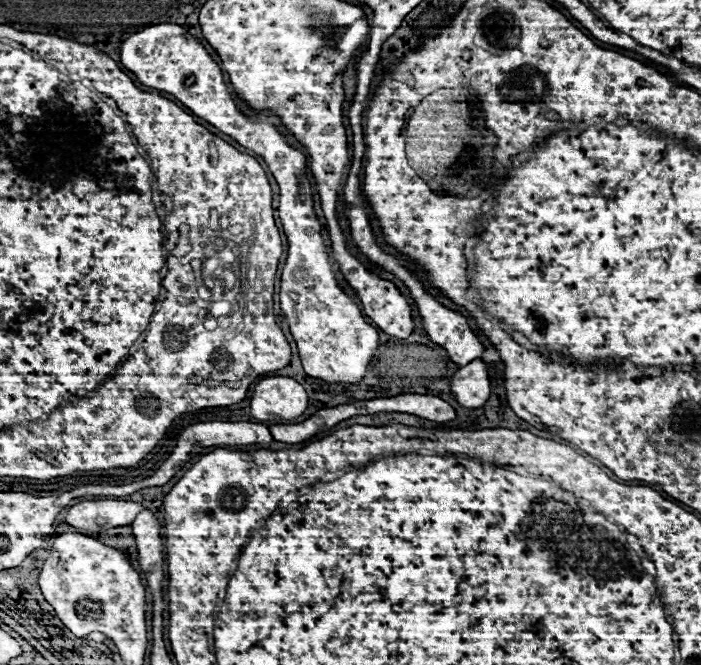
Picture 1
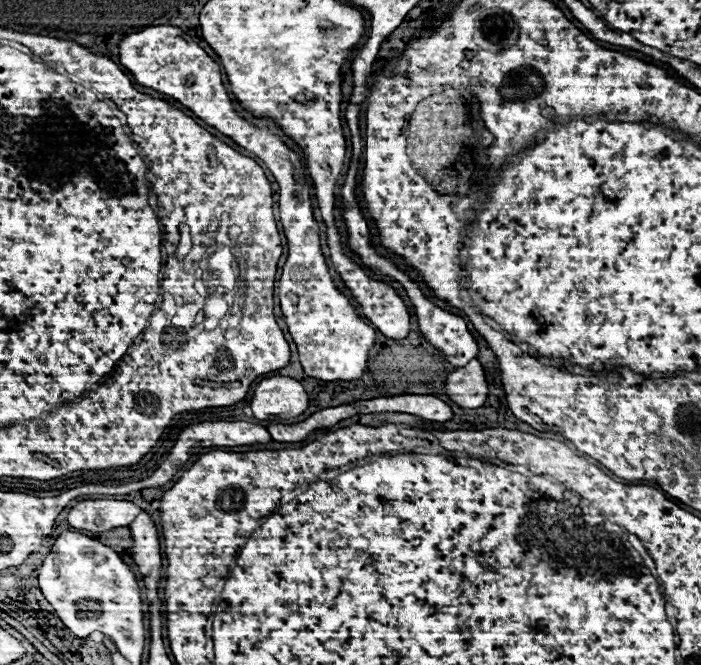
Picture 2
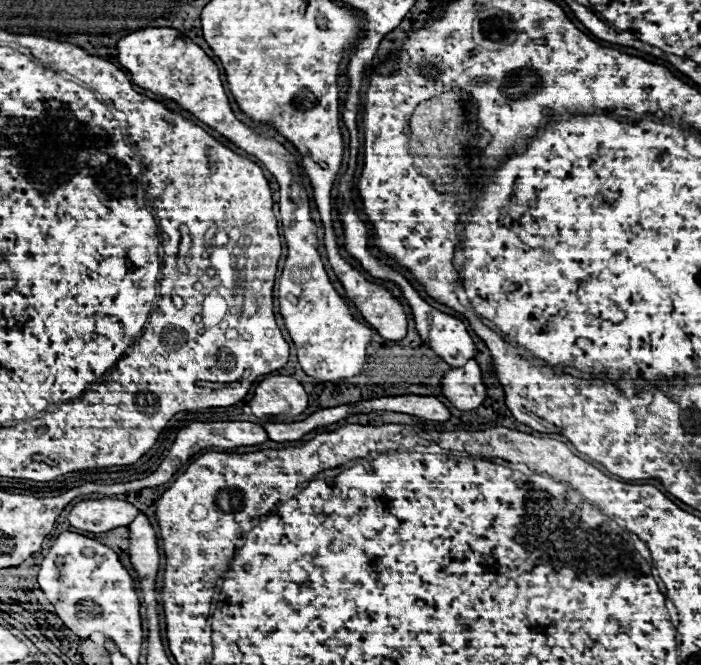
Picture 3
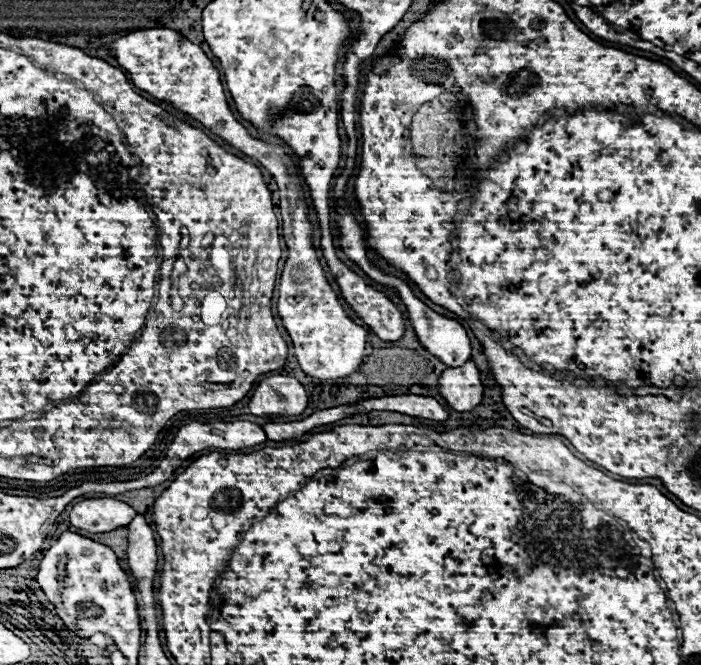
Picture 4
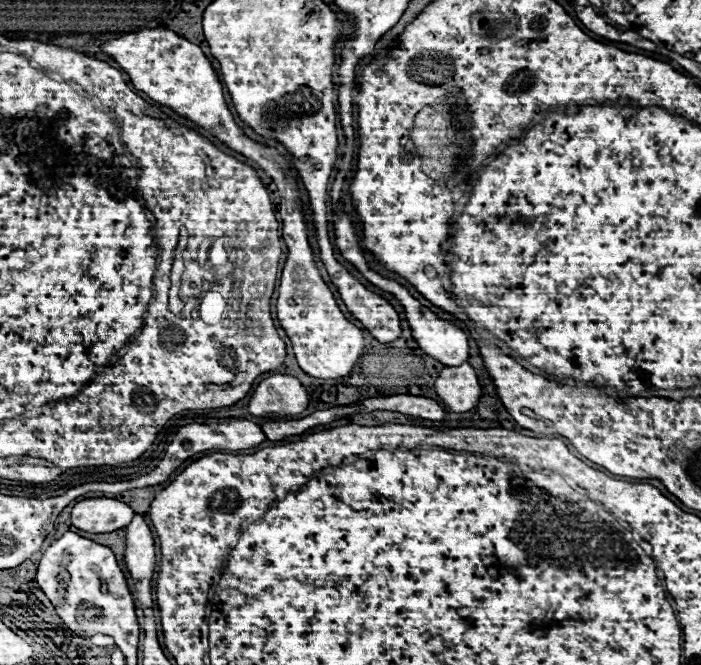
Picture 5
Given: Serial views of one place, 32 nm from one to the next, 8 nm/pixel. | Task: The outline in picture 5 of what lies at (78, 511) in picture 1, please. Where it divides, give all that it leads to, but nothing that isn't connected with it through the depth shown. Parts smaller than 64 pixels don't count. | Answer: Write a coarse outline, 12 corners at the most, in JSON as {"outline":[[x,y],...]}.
{"outline":[[88,498],[72,524],[90,534],[126,528],[134,510],[116,498]]}

